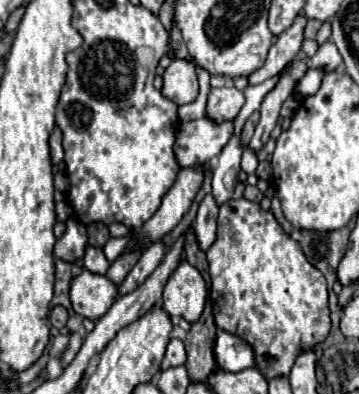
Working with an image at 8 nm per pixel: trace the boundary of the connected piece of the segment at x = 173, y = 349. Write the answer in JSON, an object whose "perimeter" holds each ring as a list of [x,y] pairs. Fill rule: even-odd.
{"perimeter":[[[172,339],[168,343],[168,349],[166,349],[166,355],[162,359],[162,365],[160,365],[160,371],[164,369],[170,369],[170,367],[178,367],[178,365],[184,365],[186,363],[186,351],[184,351],[184,343],[180,339]]]}

